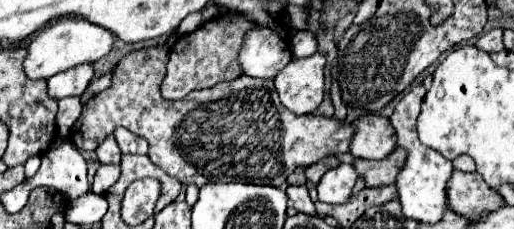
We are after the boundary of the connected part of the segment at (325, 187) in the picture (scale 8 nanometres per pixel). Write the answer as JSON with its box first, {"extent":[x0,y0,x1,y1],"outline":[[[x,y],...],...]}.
{"extent":[317,163,357,203],"outline":[[[341,163],[339,167],[329,169],[317,185],[319,201],[325,201],[325,203],[347,201],[347,197],[351,197],[351,189],[353,189],[355,181],[357,181],[357,173],[355,173],[353,165]]]}

